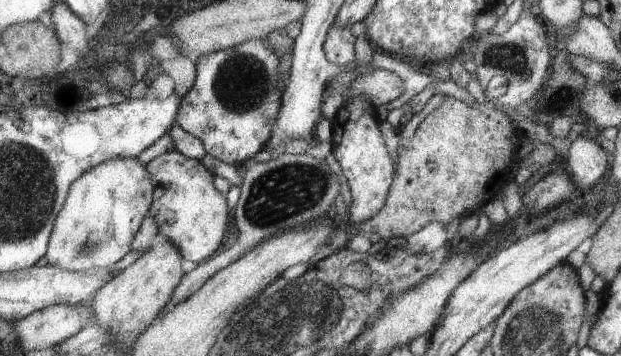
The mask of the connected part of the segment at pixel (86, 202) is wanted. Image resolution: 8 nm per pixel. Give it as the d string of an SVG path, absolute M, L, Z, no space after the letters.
M115 157L85 171L71 184L67 200L53 223L51 238L48 239L48 248L44 254L47 262L66 271L82 271L113 265L130 250L130 244L141 222L148 216L149 202L153 200L151 192L153 185L148 179L148 171L137 158Z

